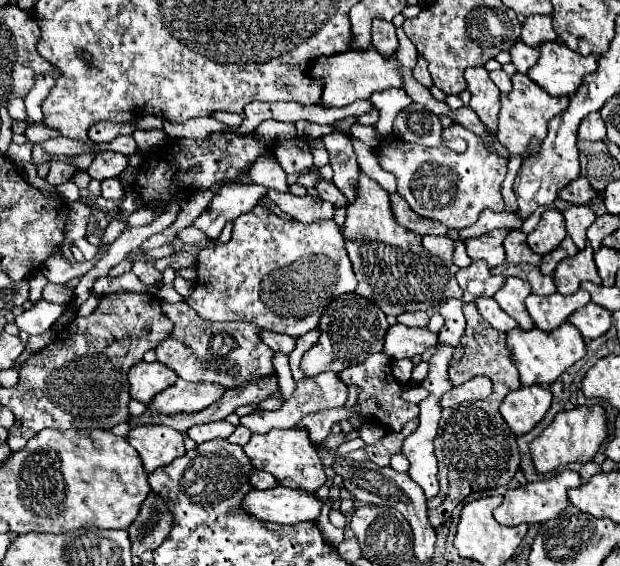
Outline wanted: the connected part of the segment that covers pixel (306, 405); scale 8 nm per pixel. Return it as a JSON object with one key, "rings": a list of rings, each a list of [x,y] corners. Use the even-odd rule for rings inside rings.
{"rings":[[[322,372],[322,374],[312,376],[312,378],[302,378],[298,382],[294,394],[288,400],[284,400],[282,408],[278,408],[274,412],[258,410],[258,412],[252,412],[248,416],[242,416],[240,418],[240,426],[248,428],[252,434],[266,434],[266,432],[270,432],[274,428],[278,428],[278,430],[280,428],[292,428],[292,426],[296,426],[308,414],[316,414],[316,412],[326,410],[326,408],[344,406],[346,398],[348,398],[348,388],[346,388],[346,384],[342,384],[342,380],[338,380],[338,374]]]}

